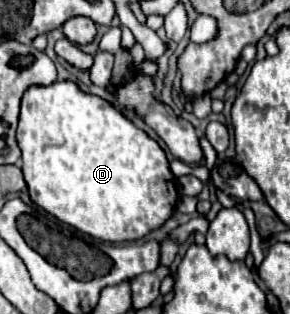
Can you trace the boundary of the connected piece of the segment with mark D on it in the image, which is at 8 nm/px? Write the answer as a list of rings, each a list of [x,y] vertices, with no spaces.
[[[63,80],[63,82],[53,82],[49,86],[29,86],[21,98],[21,116],[19,116],[19,128],[17,128],[17,144],[23,152],[23,174],[25,174],[25,182],[29,186],[29,196],[35,204],[39,204],[43,210],[47,210],[49,214],[53,214],[57,220],[77,228],[79,232],[85,232],[93,238],[99,240],[107,240],[107,242],[123,242],[123,240],[135,240],[135,238],[143,238],[147,232],[163,226],[175,212],[177,206],[177,184],[175,184],[175,176],[169,170],[169,162],[165,158],[165,152],[161,150],[161,146],[149,138],[141,128],[137,128],[133,122],[129,122],[129,118],[117,110],[111,102],[83,92],[75,82],[71,80]]]

